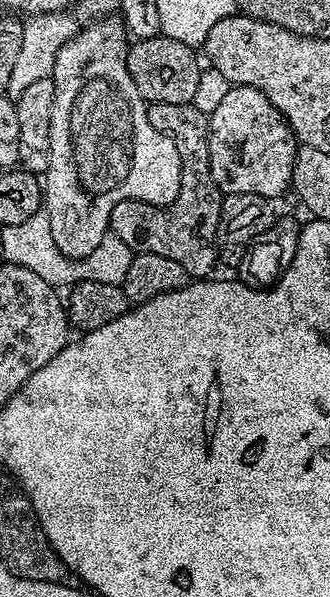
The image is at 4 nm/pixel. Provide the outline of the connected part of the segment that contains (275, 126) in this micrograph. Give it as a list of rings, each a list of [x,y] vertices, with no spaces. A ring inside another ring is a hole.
[[[230,85],[229,91],[209,120],[209,175],[222,195],[254,194],[270,200],[276,200],[281,193],[291,186],[291,167],[299,145],[293,136],[285,117],[275,109],[264,94],[253,90],[250,86]]]

